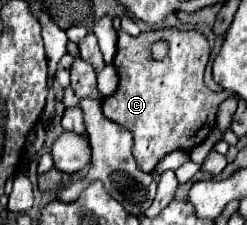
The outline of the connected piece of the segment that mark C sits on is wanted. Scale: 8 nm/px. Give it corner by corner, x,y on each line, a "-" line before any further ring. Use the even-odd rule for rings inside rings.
119,30
119,40
117,40
117,56
115,56
115,68
119,74
119,88
113,96
103,100
103,114
125,126
133,134
133,156
137,160
137,166
143,172
151,172
155,164
169,152
183,150
189,152
197,144
201,144
209,132
215,128
215,114
217,106
229,98
231,94
215,94
203,84
203,72
209,60
209,44
203,34
199,32
179,32
179,30
161,30
161,32
147,32
137,38
131,38
127,32
-
165,40
169,44
169,52
163,60
155,60
151,54
151,48
155,42

